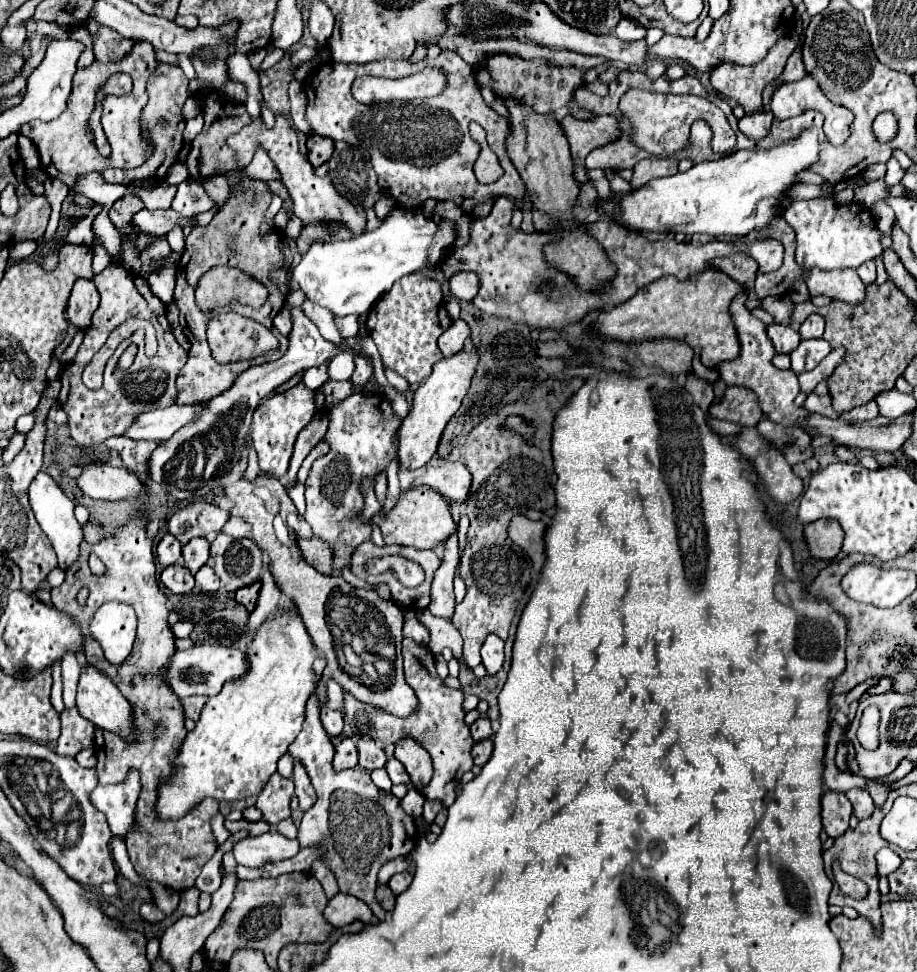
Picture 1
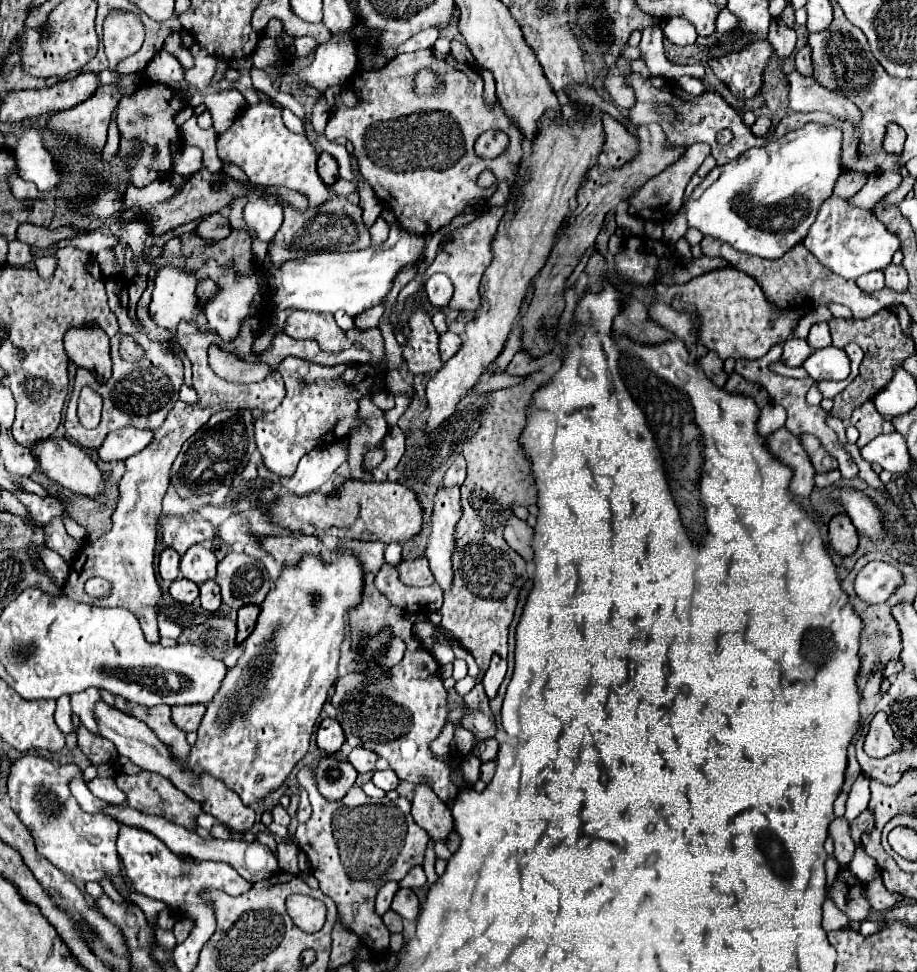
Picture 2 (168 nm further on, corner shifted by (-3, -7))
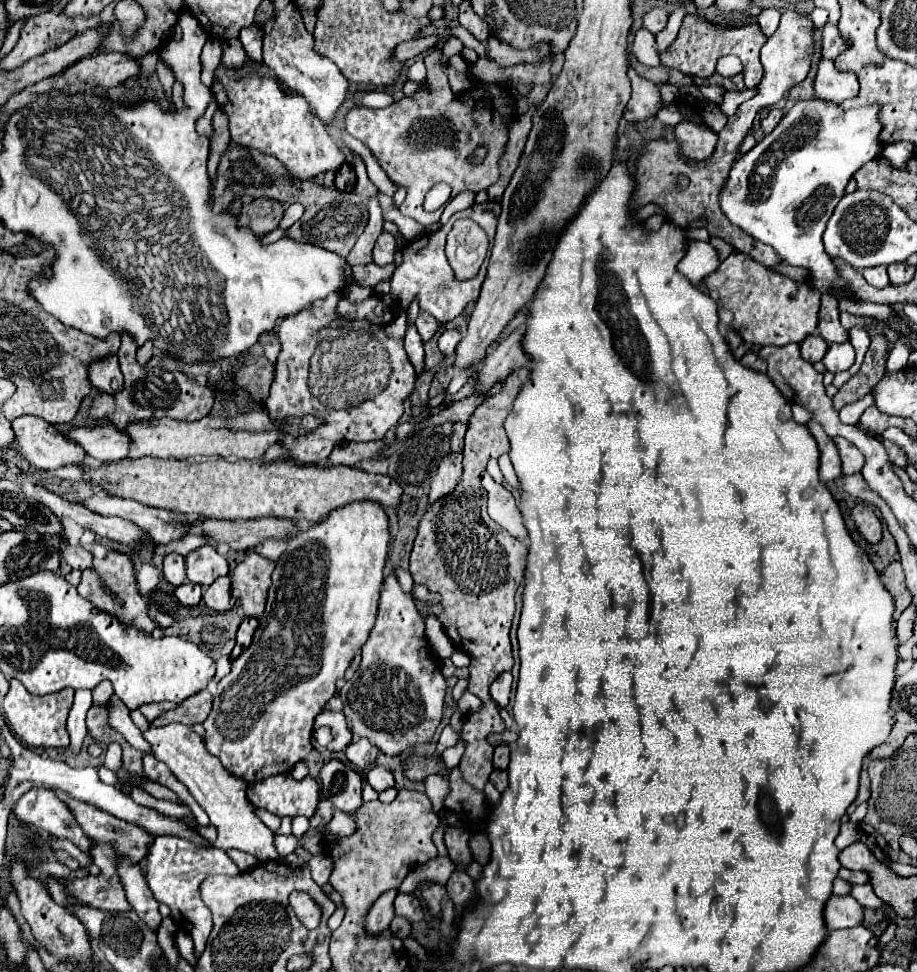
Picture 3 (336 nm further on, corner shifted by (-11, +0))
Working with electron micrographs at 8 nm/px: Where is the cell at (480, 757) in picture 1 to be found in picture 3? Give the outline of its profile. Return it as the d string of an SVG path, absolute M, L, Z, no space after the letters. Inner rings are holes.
M493 770L493 774L491 774L491 782L493 782L493 786L495 786L499 792L505 792L507 786L509 786L507 772L505 772L505 770Z

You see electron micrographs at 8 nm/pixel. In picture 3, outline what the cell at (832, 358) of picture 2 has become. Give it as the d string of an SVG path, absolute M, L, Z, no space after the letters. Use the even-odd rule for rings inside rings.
M849 342L845 344L831 344L825 358L823 358L823 364L829 372L837 374L837 372L843 372L847 370L851 364L855 362L855 350Z

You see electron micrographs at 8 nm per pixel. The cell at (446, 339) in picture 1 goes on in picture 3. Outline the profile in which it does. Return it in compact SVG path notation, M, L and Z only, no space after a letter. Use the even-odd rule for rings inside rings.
M447 328L441 336L439 336L439 350L445 354L445 356L453 356L455 354L455 348L461 340L461 334L453 328Z

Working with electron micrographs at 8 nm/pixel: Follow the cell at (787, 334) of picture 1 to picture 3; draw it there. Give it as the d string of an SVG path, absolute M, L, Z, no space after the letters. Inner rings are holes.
M809 336L801 342L801 356L811 364L819 362L827 350L829 350L829 344L823 342L821 336Z

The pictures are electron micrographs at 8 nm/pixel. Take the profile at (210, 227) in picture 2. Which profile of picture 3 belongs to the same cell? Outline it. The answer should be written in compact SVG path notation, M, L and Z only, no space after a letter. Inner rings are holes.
M257 198L255 202L249 202L243 206L239 216L239 226L249 226L255 230L255 234L265 236L267 232L273 232L279 228L279 222L283 218L285 206L277 200L269 198Z

